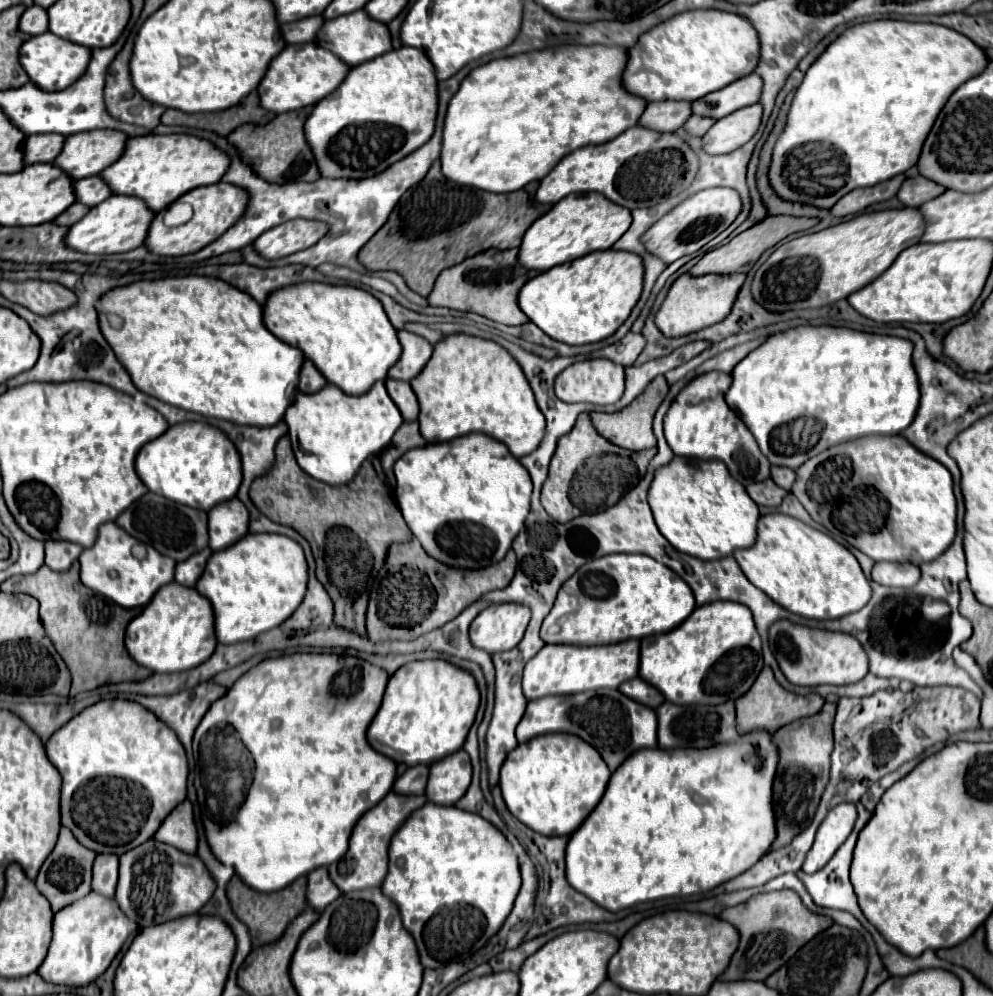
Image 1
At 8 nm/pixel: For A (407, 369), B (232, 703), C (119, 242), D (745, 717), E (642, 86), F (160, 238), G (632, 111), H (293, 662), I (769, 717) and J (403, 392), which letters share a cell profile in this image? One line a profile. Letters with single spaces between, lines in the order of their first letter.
A
B H
C
D I
E
F
G
J

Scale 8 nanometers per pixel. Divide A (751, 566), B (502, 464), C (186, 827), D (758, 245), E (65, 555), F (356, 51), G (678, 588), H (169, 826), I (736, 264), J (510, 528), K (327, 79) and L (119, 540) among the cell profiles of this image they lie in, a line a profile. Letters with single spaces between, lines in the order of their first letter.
A
B J
C H
D I
E
F
G
K
L

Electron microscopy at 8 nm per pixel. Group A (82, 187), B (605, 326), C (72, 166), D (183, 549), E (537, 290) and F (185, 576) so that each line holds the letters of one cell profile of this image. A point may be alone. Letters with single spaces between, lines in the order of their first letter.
A
B E
C
D
F

